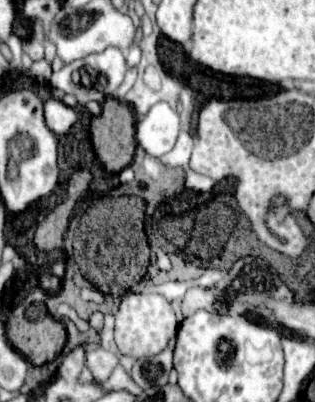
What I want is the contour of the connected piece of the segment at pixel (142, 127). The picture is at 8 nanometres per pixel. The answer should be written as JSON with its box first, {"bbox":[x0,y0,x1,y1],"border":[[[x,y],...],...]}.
{"bbox":[135,102,179,158],"border":[[[159,102],[149,110],[149,114],[143,120],[137,122],[135,138],[149,156],[159,158],[175,146],[179,132],[179,112],[165,102]]]}

